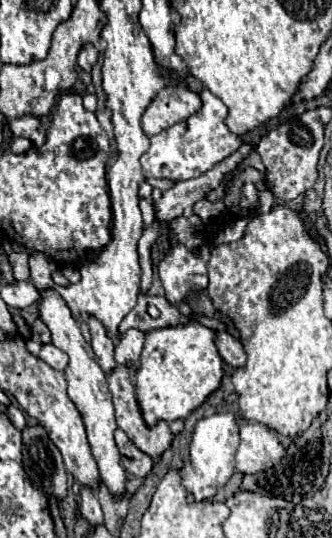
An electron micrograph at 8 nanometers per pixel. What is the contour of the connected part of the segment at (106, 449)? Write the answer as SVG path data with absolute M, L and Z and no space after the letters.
M53 288L39 290L39 294L41 294L41 298L39 298L39 316L47 324L47 328L51 330L51 342L69 356L69 364L65 368L67 392L69 392L69 398L73 400L73 404L77 406L77 410L81 412L81 416L83 416L83 422L85 422L85 428L87 428L87 438L89 438L89 444L91 444L91 452L93 452L93 458L97 460L97 466L99 466L99 472L101 472L101 482L113 494L121 494L121 492L125 492L125 472L123 472L123 466L121 466L119 450L117 450L115 440L113 440L113 432L115 432L117 424L115 424L113 402L111 402L111 394L109 394L109 388L107 388L105 372L97 364L91 344L85 342L85 338L81 336L77 320L73 318L73 314L71 314L69 306L65 304L65 300Z

